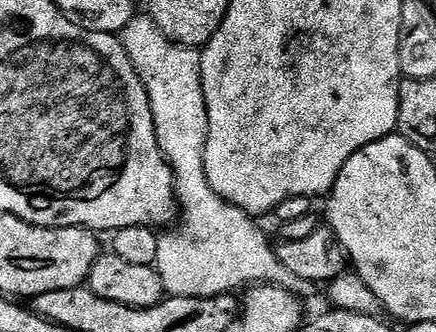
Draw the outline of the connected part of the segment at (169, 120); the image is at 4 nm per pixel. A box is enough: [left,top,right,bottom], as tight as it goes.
[120,16,319,302]

